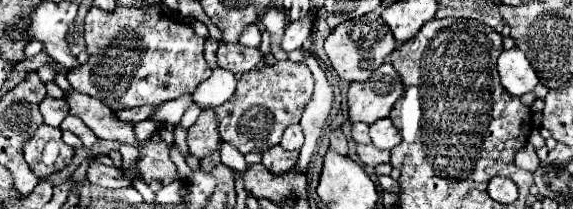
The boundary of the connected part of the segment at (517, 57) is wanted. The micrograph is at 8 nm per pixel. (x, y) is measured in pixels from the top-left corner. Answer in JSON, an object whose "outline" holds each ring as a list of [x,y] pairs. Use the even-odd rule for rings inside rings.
{"outline":[[[518,47],[502,51],[498,59],[498,75],[504,89],[514,97],[522,97],[524,93],[534,91],[534,87],[538,85],[536,71]]]}

